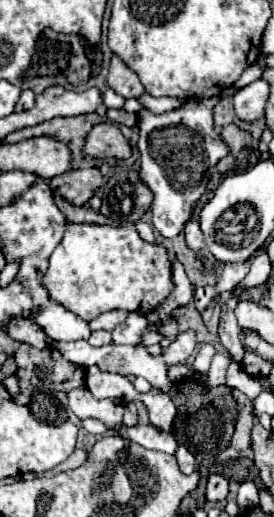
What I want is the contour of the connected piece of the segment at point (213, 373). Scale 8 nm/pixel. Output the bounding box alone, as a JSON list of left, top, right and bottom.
[208,351,232,387]

